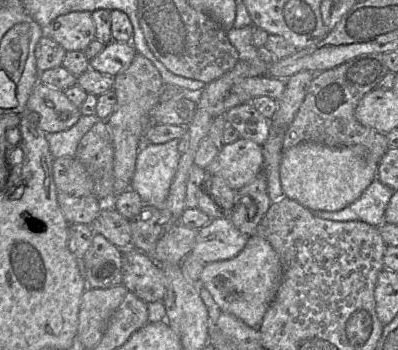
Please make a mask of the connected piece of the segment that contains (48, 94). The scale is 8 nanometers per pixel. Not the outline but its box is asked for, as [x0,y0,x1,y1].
[27,81,82,132]

